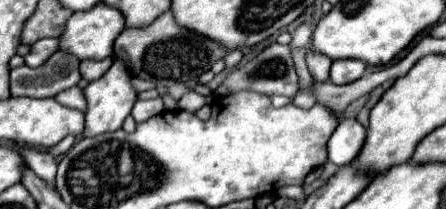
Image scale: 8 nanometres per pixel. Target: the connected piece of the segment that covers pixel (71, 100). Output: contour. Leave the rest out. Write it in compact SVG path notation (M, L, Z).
M73 86L69 90L63 90L55 96L55 100L59 100L59 104L67 106L67 108L75 108L75 110L85 110L85 98L81 94L81 88L79 86Z

